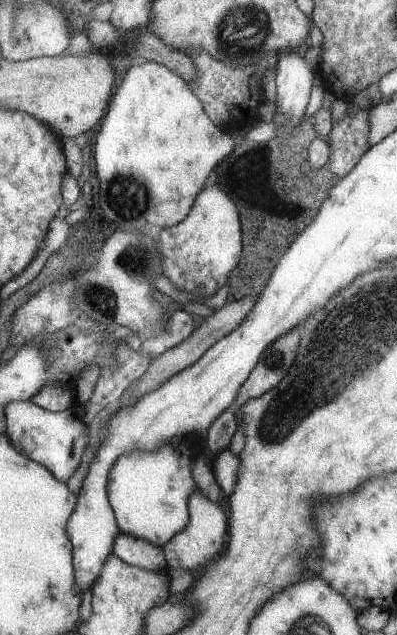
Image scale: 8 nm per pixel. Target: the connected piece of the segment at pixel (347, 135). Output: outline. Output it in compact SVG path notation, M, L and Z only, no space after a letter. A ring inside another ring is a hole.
M358 108L351 114L345 114L340 121L336 121L334 125L331 125L326 143L329 146L329 159L325 168L339 179L344 178L344 175L355 168L355 164L359 162L370 147L368 109Z

